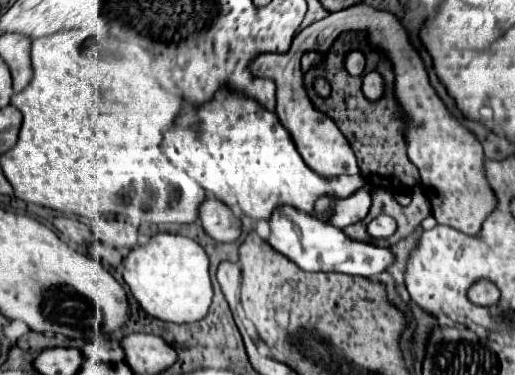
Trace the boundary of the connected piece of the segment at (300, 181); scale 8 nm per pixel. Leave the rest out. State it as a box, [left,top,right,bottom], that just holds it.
[162,90,364,222]

